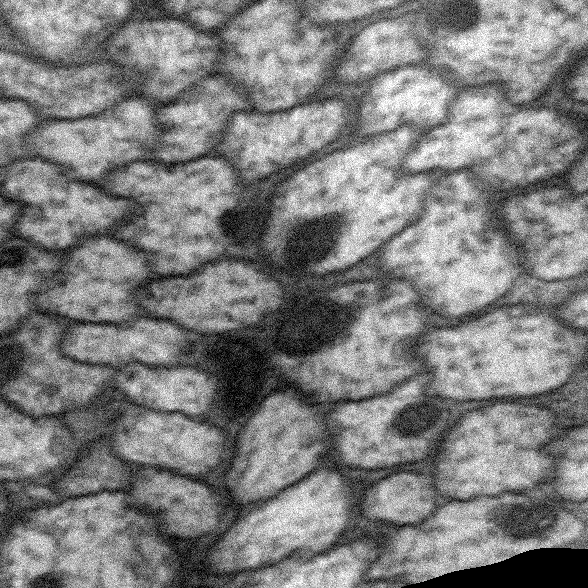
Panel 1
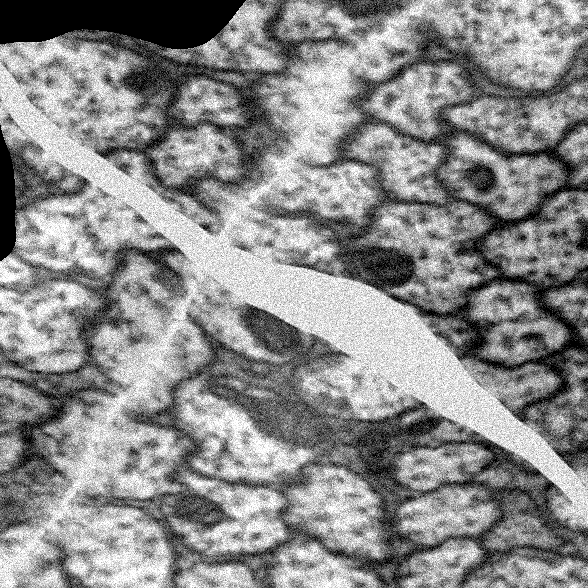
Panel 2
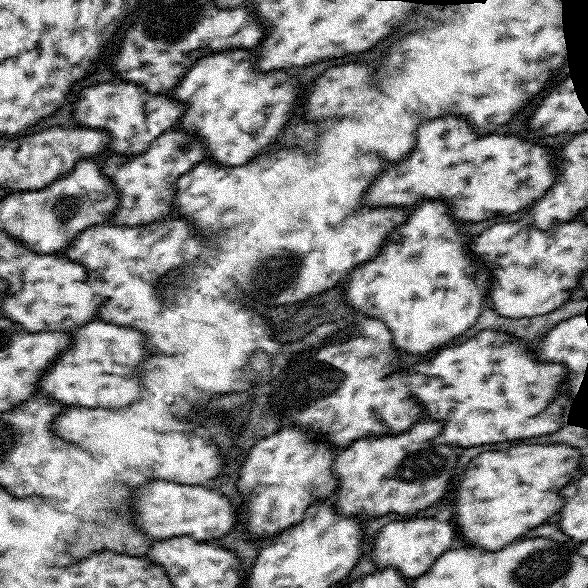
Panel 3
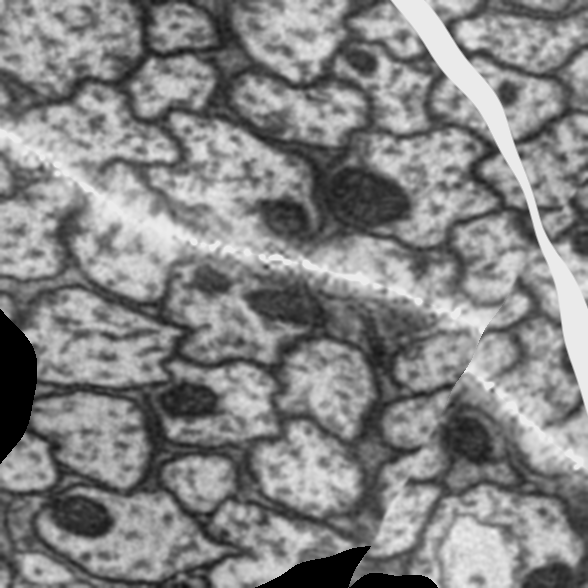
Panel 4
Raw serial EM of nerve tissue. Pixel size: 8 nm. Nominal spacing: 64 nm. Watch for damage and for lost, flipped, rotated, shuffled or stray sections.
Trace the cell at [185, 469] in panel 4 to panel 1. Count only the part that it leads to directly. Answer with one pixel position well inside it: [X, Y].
[402, 499]

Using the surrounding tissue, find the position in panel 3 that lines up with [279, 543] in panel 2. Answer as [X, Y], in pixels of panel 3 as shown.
[338, 514]

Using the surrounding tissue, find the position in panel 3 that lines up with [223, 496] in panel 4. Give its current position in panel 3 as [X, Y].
[398, 561]

